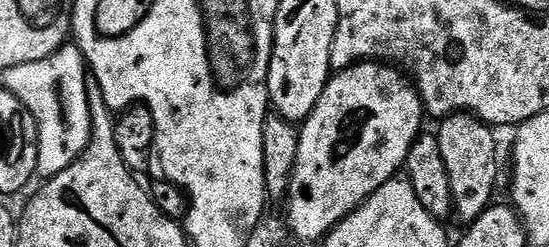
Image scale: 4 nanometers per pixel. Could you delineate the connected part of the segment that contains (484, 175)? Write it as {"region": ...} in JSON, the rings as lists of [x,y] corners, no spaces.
{"region":[[[455,113],[441,118],[439,129],[436,129],[440,155],[444,159],[444,167],[450,180],[450,199],[453,208],[458,209],[458,217],[465,223],[472,223],[482,214],[483,209],[491,204],[490,196],[494,193],[494,180],[498,177],[498,165],[494,162],[494,137],[491,126],[468,113]]]}

